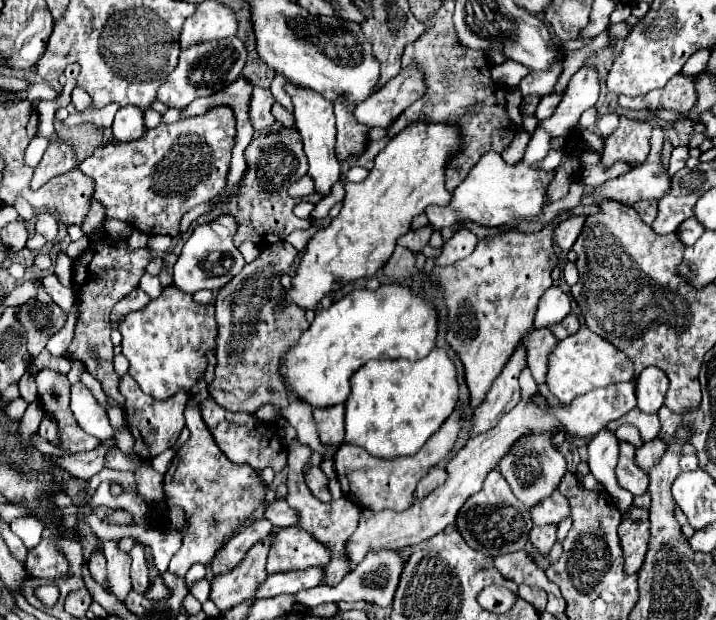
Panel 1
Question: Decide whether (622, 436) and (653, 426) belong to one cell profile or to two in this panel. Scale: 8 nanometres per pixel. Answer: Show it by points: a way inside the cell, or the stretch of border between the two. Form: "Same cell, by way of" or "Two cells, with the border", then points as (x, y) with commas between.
Two cells, with the border (614, 431), (617, 431), (617, 428), (623, 424), (632, 424), (637, 428), (639, 434), (645, 438)

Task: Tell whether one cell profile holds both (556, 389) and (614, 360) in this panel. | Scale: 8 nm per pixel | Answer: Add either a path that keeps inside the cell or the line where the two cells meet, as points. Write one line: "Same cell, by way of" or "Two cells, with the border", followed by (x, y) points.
Same cell, by way of (585, 370)

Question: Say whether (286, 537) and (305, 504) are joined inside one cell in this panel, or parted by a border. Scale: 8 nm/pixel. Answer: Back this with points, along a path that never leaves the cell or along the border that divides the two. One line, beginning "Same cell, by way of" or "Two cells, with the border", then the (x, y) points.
Two cells, with the border (298, 525), (303, 530), (307, 530), (307, 532), (313, 534), (314, 539), (317, 539), (319, 542), (322, 542), (322, 545), (325, 545), (327, 547)

